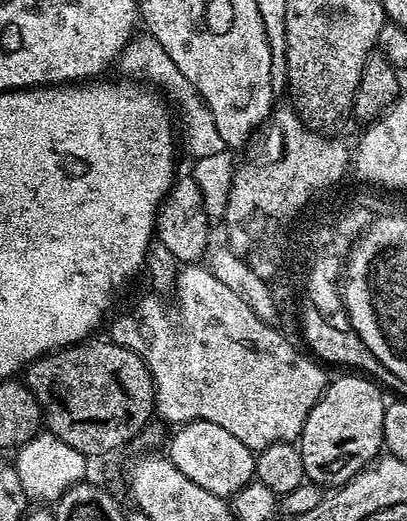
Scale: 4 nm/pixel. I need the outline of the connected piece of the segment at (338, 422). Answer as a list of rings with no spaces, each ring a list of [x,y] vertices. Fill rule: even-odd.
[[[365,375],[346,376],[350,377],[333,378],[327,384],[302,428],[300,450],[305,480],[323,487],[345,485],[383,448],[382,428],[388,404],[387,398],[382,398],[383,390]]]

